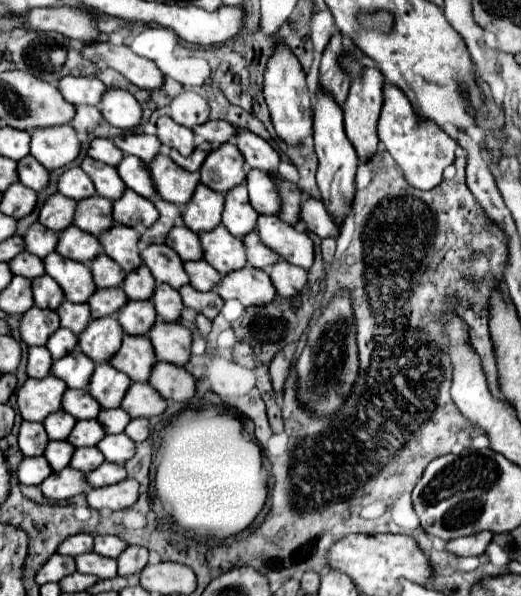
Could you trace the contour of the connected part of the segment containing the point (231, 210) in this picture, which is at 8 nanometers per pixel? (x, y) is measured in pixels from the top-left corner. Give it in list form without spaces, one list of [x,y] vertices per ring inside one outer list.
[[[238,185],[226,193],[226,205],[222,213],[222,225],[234,235],[234,237],[244,237],[256,227],[256,219],[260,215],[254,211],[248,199],[246,185]]]

